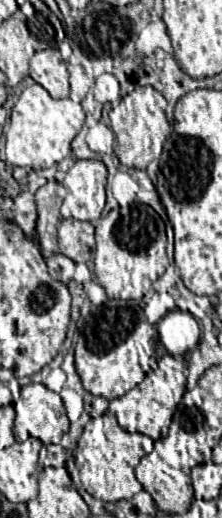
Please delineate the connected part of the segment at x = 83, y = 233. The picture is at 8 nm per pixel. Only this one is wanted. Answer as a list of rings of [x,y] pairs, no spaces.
[[[63,220],[59,226],[59,250],[73,262],[87,262],[95,250],[93,226],[79,220]]]

